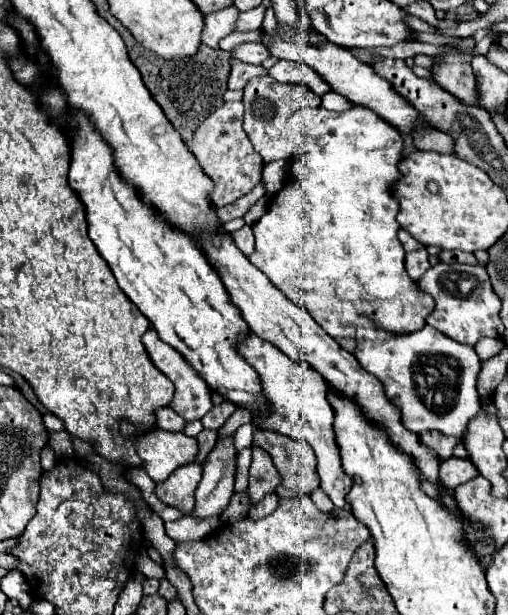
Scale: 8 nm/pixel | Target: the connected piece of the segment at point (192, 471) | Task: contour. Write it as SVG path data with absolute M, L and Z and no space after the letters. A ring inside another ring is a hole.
M192 461L178 467L166 481L156 483L158 497L182 497L182 513L188 515L194 509L194 491L202 479L202 467Z

